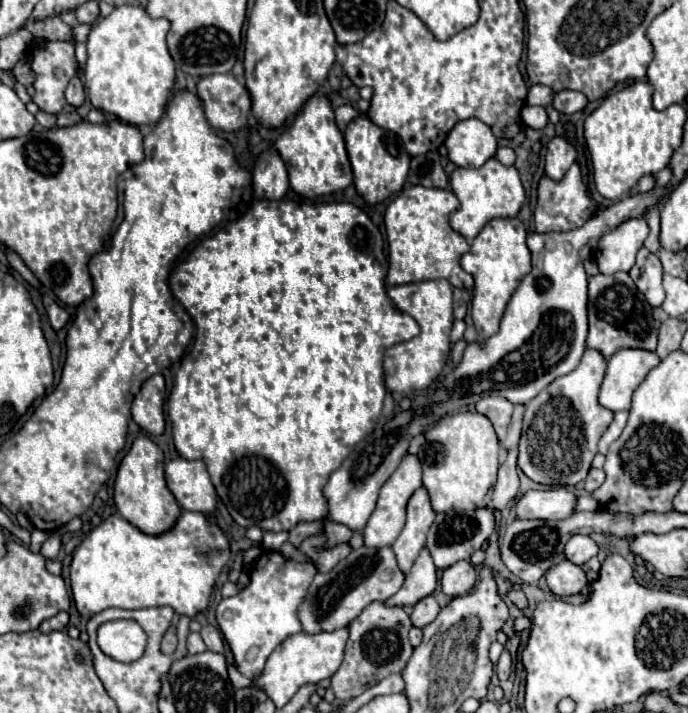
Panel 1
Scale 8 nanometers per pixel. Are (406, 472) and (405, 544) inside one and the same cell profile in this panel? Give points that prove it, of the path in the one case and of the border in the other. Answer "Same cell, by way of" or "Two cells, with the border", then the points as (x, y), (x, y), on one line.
Two cells, with the border (391, 546), (405, 526), (408, 500), (418, 488), (423, 487)

